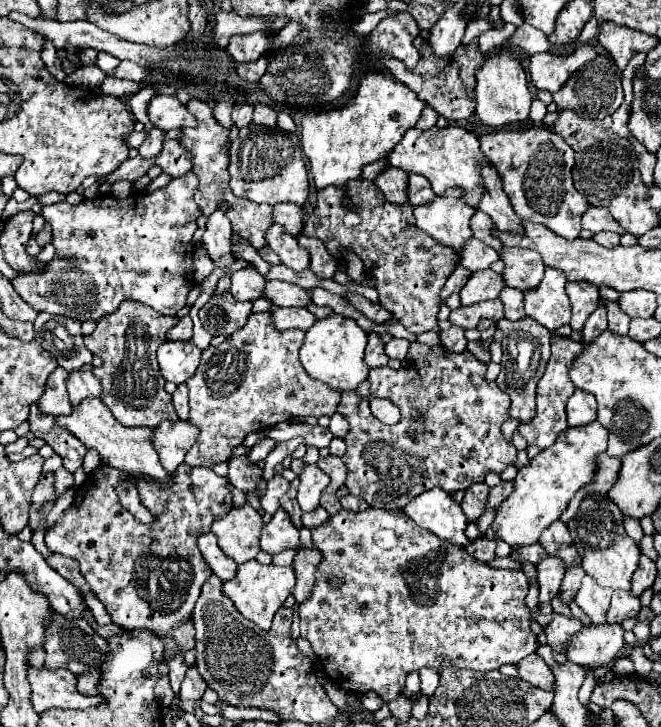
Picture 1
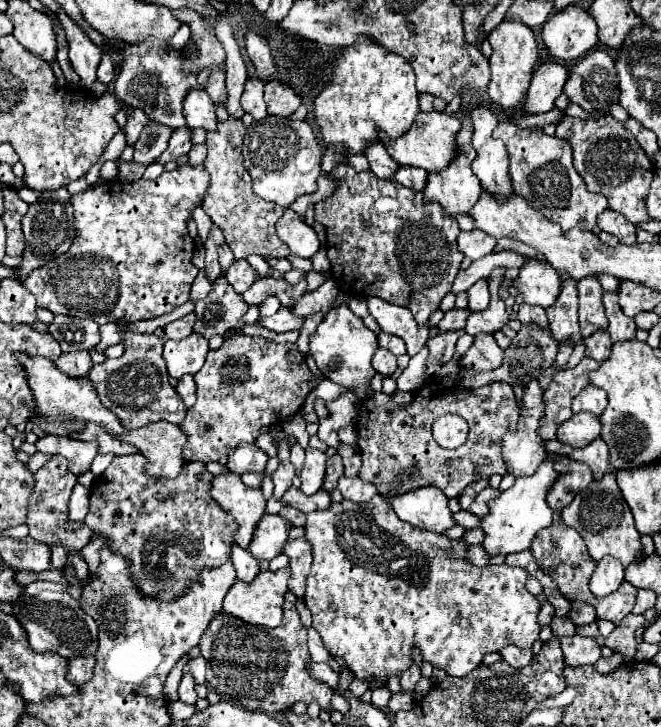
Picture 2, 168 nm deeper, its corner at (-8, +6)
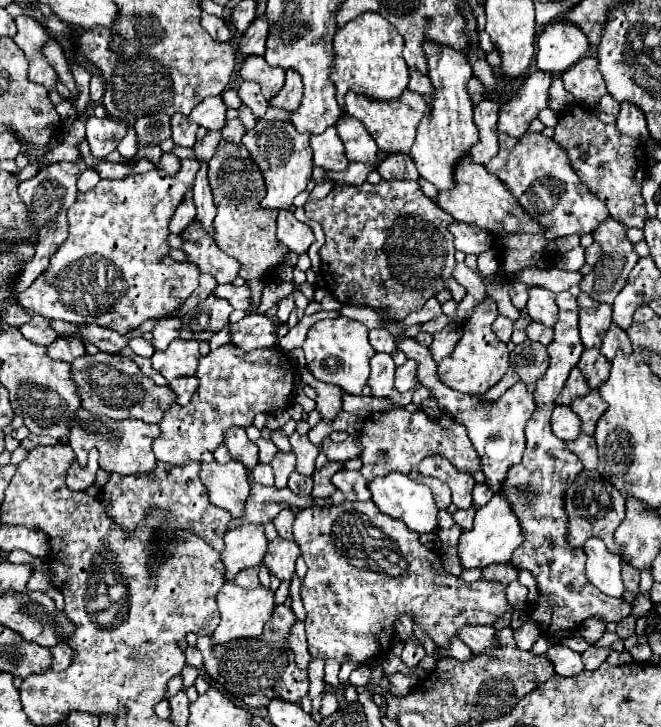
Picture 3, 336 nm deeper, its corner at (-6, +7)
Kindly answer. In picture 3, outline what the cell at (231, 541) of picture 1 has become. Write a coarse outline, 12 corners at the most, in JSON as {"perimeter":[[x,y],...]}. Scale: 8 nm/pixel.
{"perimeter":[[202,464],[210,502],[232,518],[244,514],[250,494],[248,470]]}

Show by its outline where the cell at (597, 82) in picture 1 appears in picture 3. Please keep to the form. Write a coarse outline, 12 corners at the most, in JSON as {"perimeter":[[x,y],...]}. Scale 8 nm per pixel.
{"perimeter":[[586,56],[562,74],[566,90],[584,108],[608,92],[598,58]]}

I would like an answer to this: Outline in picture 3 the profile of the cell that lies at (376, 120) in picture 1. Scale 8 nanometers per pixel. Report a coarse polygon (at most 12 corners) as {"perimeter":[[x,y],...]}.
{"perimeter":[[374,12],[334,34],[330,80],[398,100],[408,90],[404,38]]}

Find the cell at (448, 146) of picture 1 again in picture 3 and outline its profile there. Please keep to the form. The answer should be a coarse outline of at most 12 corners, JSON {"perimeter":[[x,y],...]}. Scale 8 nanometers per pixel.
{"perimeter":[[410,90],[396,102],[346,96],[346,112],[382,152],[408,156],[430,116]]}

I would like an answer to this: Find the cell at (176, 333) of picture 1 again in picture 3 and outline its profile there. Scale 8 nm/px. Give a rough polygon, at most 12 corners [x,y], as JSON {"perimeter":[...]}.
{"perimeter":[[162,318],[152,330],[154,348],[178,338],[180,318]]}

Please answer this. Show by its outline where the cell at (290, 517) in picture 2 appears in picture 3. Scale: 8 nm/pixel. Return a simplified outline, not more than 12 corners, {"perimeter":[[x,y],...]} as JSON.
{"perimeter":[[282,510],[274,518],[278,534],[292,540],[292,524],[296,514]]}

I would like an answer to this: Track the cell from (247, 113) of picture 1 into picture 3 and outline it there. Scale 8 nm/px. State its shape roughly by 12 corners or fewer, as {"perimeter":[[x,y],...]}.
{"perimeter":[[242,82],[238,88],[242,104],[264,118],[268,102],[258,84]]}

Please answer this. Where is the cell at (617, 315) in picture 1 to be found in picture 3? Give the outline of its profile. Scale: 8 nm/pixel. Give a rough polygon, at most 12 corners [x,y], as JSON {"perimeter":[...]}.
{"perimeter":[[612,324],[600,352],[614,360],[618,348],[630,354],[632,344],[626,330]]}

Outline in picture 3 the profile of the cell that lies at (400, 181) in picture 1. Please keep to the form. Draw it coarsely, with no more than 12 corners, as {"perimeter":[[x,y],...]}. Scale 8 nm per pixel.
{"perimeter":[[342,116],[336,130],[350,162],[378,168],[378,146],[366,126]]}

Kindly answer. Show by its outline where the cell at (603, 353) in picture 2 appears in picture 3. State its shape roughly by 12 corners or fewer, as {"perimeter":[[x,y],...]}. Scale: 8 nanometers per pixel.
{"perimeter":[[600,348],[582,352],[578,368],[590,388],[598,388],[610,374],[610,362]]}

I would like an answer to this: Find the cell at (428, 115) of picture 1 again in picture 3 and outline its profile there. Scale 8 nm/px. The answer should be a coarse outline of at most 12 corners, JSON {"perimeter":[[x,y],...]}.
{"perimeter":[[410,72],[410,92],[434,94],[430,78]]}

